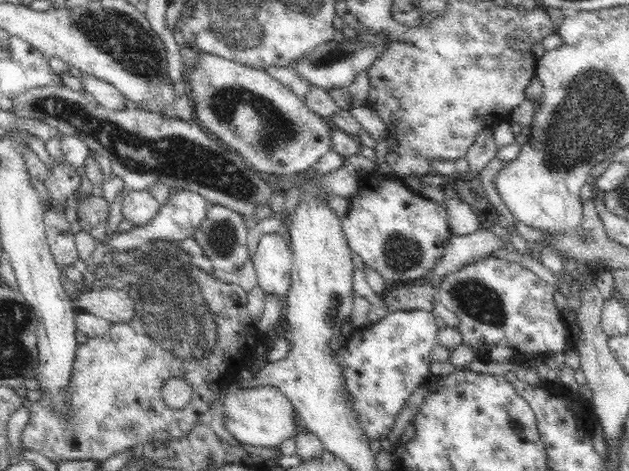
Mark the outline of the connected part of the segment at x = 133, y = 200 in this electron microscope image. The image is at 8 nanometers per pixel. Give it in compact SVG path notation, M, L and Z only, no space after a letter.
M133 190L124 197L121 211L124 219L133 221L137 227L143 227L158 214L161 205L151 195L149 190Z

